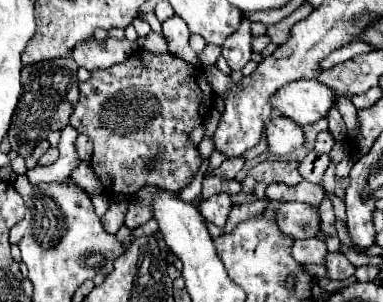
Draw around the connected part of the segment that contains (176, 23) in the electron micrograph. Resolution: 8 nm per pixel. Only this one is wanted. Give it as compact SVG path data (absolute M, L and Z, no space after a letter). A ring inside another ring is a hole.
M171 16L171 18L163 20L161 26L163 26L163 36L169 42L169 52L183 58L189 64L201 67L201 63L197 60L197 54L189 48L189 28L187 28L187 24L179 16Z

